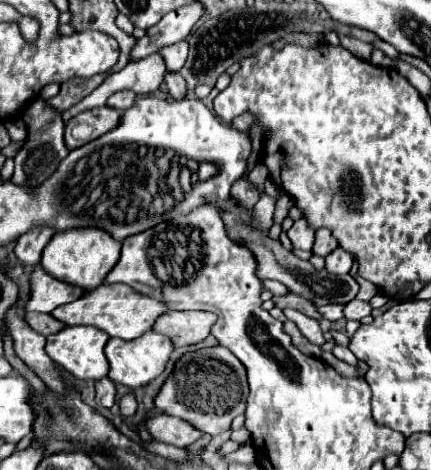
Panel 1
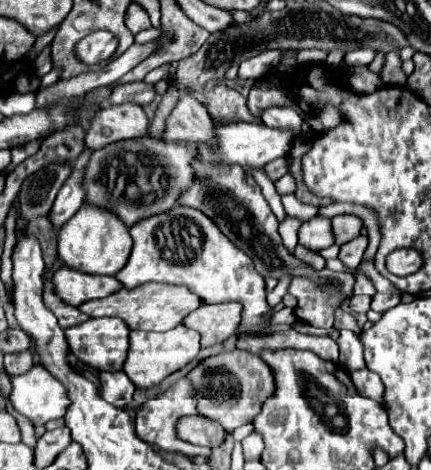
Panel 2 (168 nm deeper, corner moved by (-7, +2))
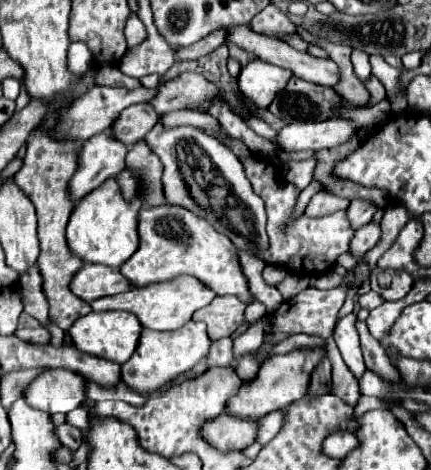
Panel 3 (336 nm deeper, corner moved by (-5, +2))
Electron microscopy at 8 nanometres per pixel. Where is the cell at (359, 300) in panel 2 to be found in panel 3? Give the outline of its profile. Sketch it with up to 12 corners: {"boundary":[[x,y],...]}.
{"boundary":[[377,291],[359,295],[363,309],[375,309],[385,299]]}

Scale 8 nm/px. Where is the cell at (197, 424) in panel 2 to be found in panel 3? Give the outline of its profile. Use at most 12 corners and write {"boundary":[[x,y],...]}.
{"boundary":[[223,413],[205,423],[205,439],[221,451],[255,443],[259,421]]}

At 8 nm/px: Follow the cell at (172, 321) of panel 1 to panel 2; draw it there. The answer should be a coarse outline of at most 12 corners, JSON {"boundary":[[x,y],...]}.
{"boundary":[[239,303],[201,305],[183,319],[201,347],[231,337]]}

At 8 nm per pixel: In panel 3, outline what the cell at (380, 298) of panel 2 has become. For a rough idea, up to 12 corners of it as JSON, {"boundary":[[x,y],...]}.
{"boundary":[[375,267],[371,289],[385,301],[403,299],[413,287],[409,273]]}

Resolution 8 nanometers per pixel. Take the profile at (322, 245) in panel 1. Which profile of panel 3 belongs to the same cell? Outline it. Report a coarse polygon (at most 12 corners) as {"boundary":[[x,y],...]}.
{"boundary":[[353,199],[347,209],[353,229],[369,223],[377,205]]}

